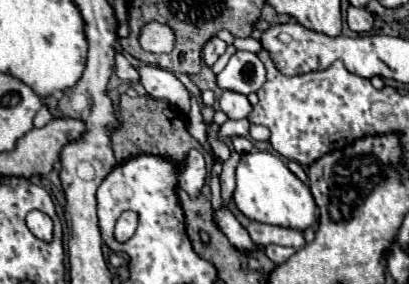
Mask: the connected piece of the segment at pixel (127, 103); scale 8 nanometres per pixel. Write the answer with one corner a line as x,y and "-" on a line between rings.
123,93
117,115
119,115
121,127
111,135
111,145
115,151
117,163
125,163
135,155
157,155
173,161
175,165
183,165
189,149
197,149
205,155
209,169
213,167
215,159
203,149
203,145
195,137
191,137
191,133
187,131
185,119
169,103
151,99
151,97
129,97

